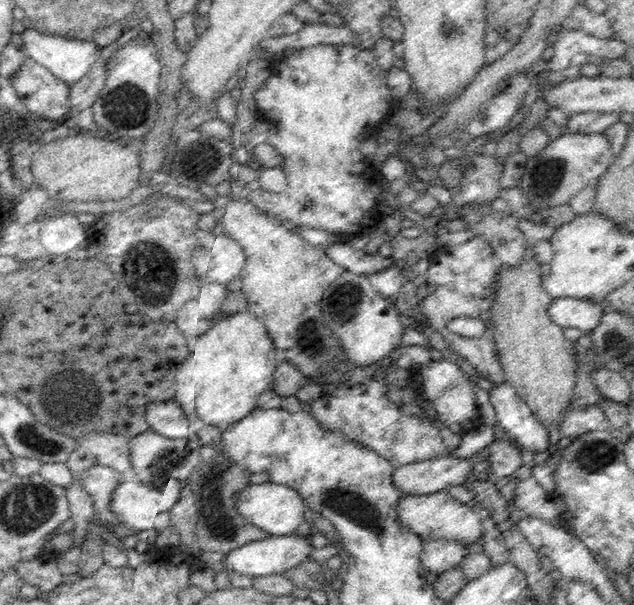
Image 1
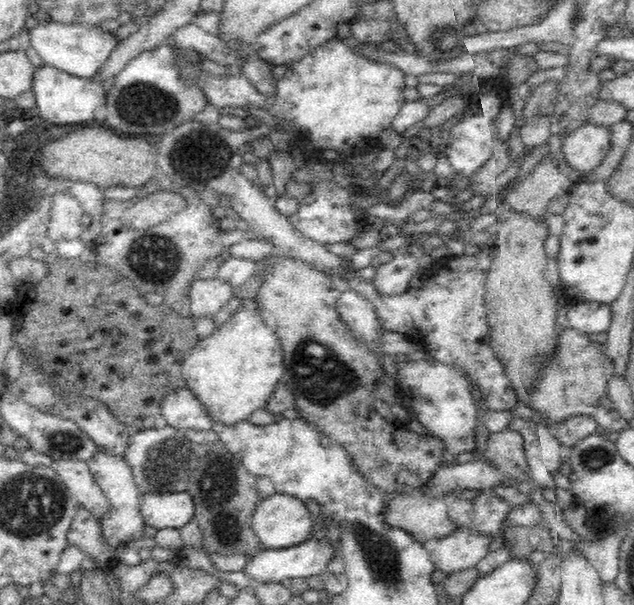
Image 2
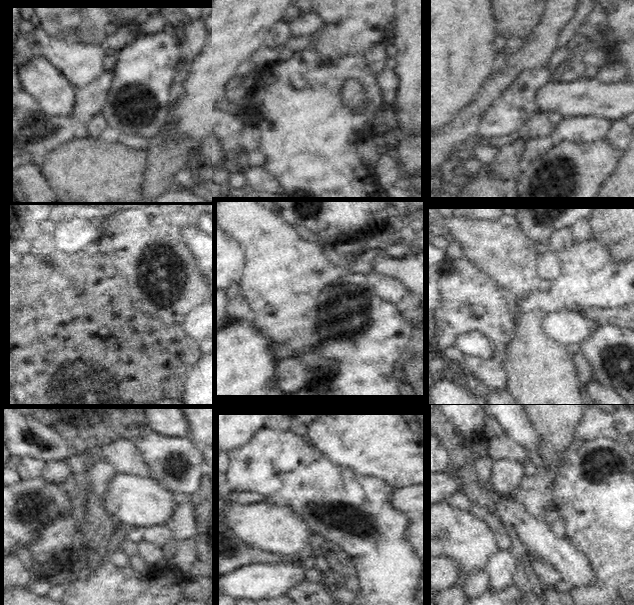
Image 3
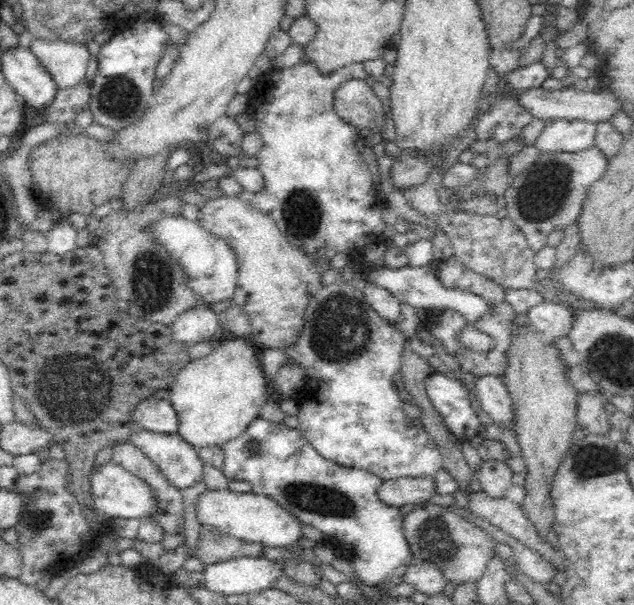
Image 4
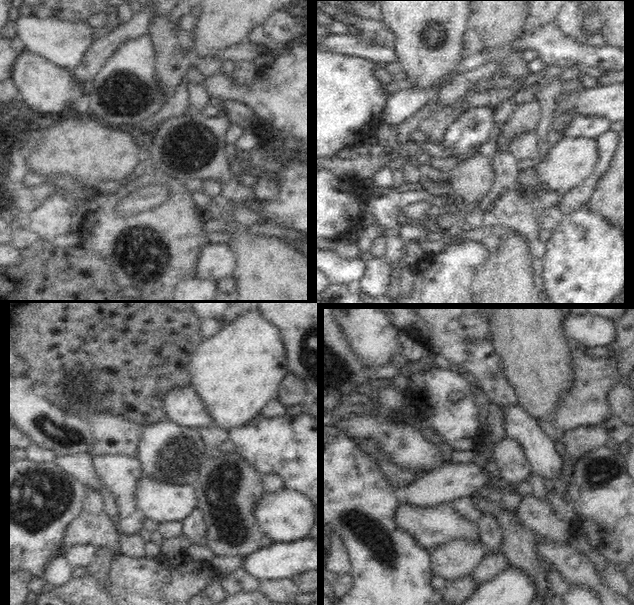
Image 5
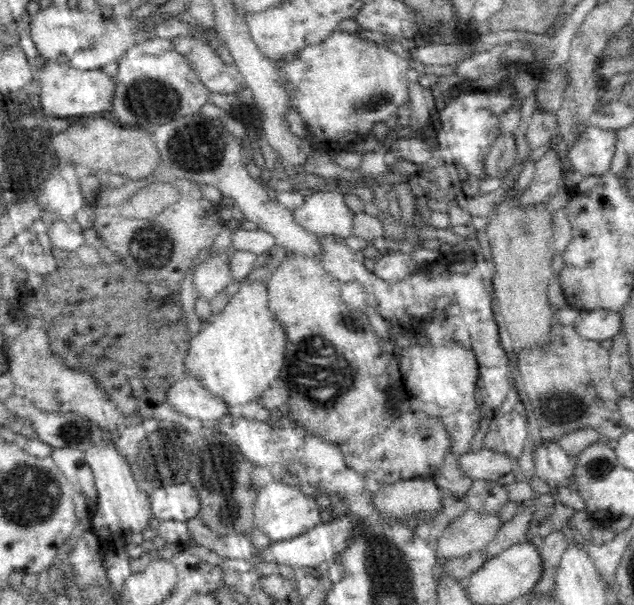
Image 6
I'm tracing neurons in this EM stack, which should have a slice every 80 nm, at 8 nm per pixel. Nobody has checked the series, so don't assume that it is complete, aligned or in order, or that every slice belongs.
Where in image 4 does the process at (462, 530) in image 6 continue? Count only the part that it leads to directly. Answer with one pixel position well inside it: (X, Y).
(426, 579)

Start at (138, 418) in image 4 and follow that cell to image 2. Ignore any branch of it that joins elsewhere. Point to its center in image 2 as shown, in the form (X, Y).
(183, 411)

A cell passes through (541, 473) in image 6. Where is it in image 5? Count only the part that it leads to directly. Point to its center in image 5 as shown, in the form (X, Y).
(541, 451)

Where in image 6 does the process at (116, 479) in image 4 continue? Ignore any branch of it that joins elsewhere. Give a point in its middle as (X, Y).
(180, 502)

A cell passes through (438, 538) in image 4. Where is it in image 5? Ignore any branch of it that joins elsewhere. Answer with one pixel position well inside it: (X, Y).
(431, 527)

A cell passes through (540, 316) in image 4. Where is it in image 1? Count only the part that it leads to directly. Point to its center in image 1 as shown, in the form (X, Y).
(580, 314)

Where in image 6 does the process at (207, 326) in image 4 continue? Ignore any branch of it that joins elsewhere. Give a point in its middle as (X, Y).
(213, 277)

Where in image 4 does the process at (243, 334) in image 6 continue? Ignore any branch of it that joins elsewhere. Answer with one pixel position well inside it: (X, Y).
(217, 398)

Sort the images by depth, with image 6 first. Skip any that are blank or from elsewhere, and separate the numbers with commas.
6, 2, 5, 1, 3, 4

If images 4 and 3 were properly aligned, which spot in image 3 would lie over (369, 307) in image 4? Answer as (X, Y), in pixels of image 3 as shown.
(375, 298)

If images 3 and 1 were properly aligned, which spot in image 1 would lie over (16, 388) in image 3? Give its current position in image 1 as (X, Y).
(4, 393)

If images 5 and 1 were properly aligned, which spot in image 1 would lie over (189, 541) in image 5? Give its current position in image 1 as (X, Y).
(181, 533)

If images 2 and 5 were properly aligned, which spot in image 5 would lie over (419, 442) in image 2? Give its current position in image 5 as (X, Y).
(423, 440)

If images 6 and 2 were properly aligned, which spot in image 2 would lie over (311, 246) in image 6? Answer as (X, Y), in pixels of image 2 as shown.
(313, 254)

